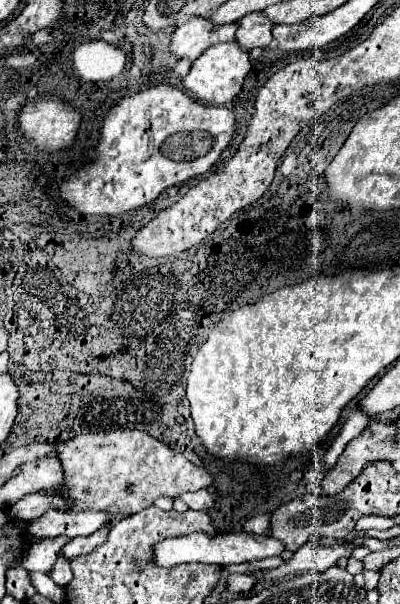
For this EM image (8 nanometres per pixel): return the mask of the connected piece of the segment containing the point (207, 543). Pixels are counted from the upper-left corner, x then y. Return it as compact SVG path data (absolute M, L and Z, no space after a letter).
M191 533L185 537L175 537L175 539L165 539L155 545L155 563L163 567L173 567L179 563L215 563L215 561L229 561L229 563L215 563L215 565L233 565L233 563L245 563L245 561L257 561L265 557L277 557L285 551L285 545L277 541L275 537L265 537L265 535L255 535L255 533L223 533L209 537L205 533Z

